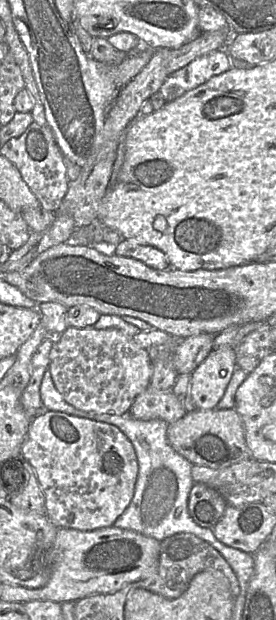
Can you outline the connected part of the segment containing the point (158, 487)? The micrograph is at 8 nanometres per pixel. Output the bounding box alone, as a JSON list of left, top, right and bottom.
[40,370,254,591]

